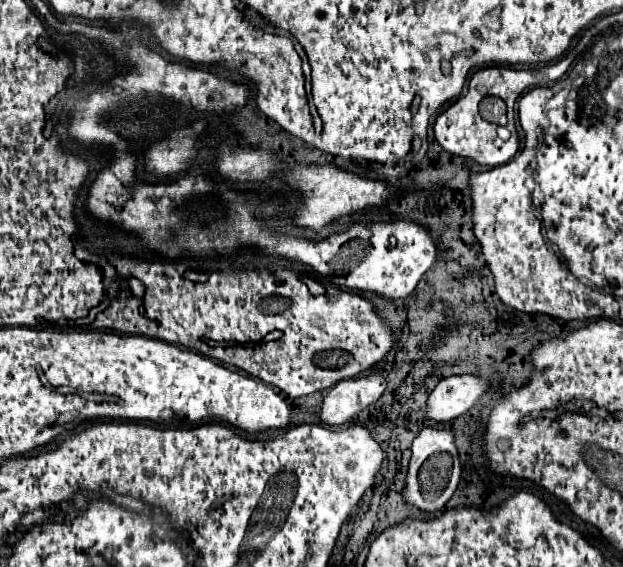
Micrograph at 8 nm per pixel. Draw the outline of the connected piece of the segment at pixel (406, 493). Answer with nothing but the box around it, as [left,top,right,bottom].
[402,428,460,512]

